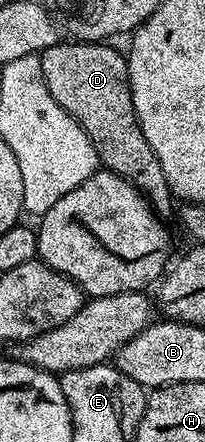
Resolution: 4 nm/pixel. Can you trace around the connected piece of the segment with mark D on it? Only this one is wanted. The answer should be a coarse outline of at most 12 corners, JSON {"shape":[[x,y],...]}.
{"shape":[[60,40],[39,55],[100,167],[156,215],[173,195],[135,115],[126,57]]}

